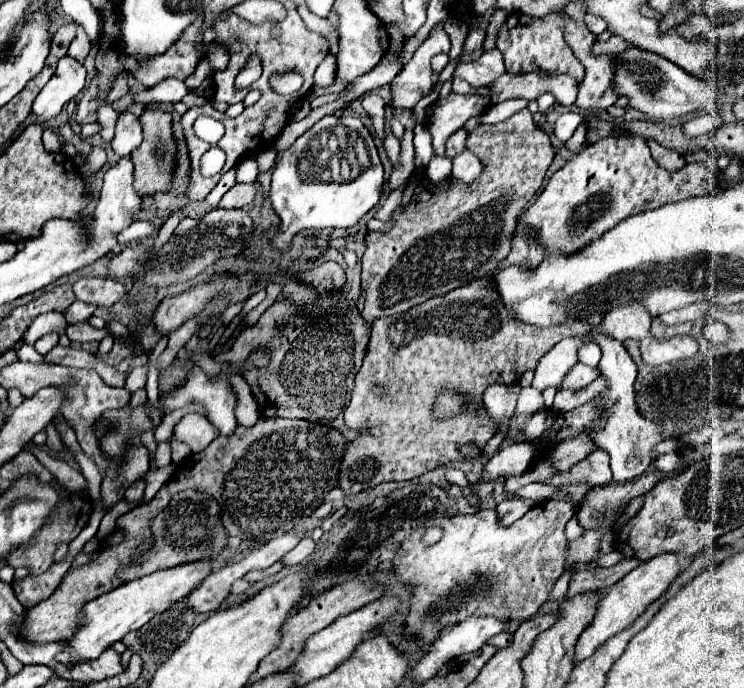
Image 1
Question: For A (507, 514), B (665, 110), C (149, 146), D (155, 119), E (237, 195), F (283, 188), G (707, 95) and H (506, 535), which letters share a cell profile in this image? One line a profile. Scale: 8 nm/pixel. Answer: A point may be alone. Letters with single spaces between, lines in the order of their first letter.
A
B G
C D
E
F
H

